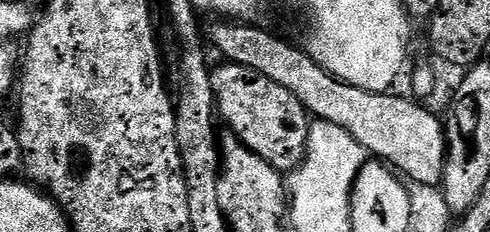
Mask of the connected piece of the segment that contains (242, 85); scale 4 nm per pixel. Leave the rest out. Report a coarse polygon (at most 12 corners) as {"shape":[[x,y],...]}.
{"shape":[[245,65],[212,69],[219,116],[281,174],[310,152],[310,114]]}

